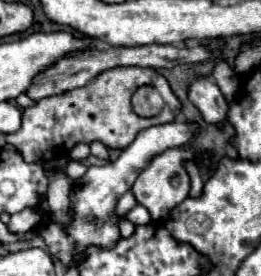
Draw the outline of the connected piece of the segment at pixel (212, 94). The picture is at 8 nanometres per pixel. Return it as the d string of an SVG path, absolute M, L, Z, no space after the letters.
M206 76L196 78L188 86L188 98L200 110L200 114L202 114L202 118L206 122L220 124L226 118L228 102L222 96L220 88L214 82L210 82Z

